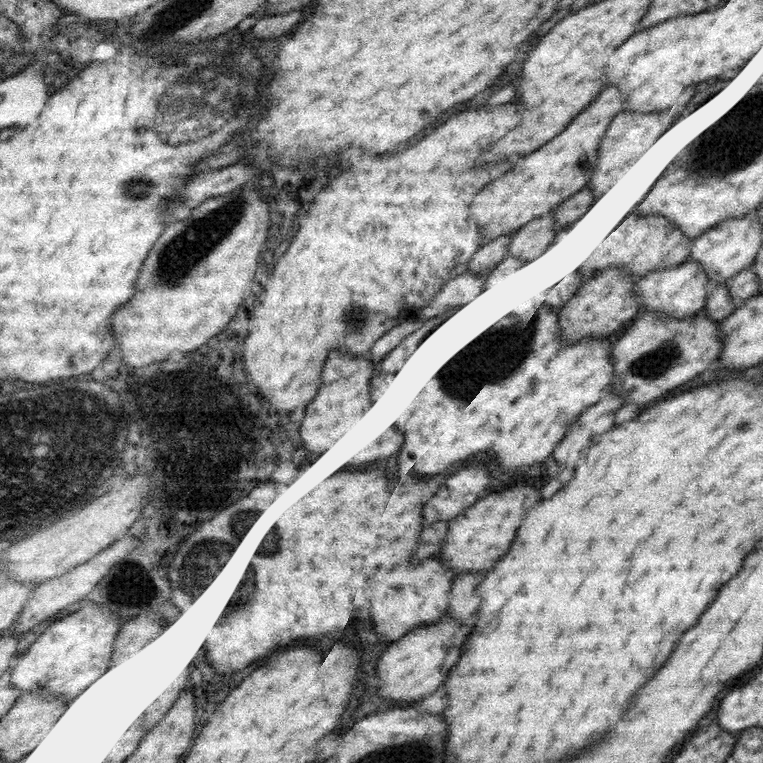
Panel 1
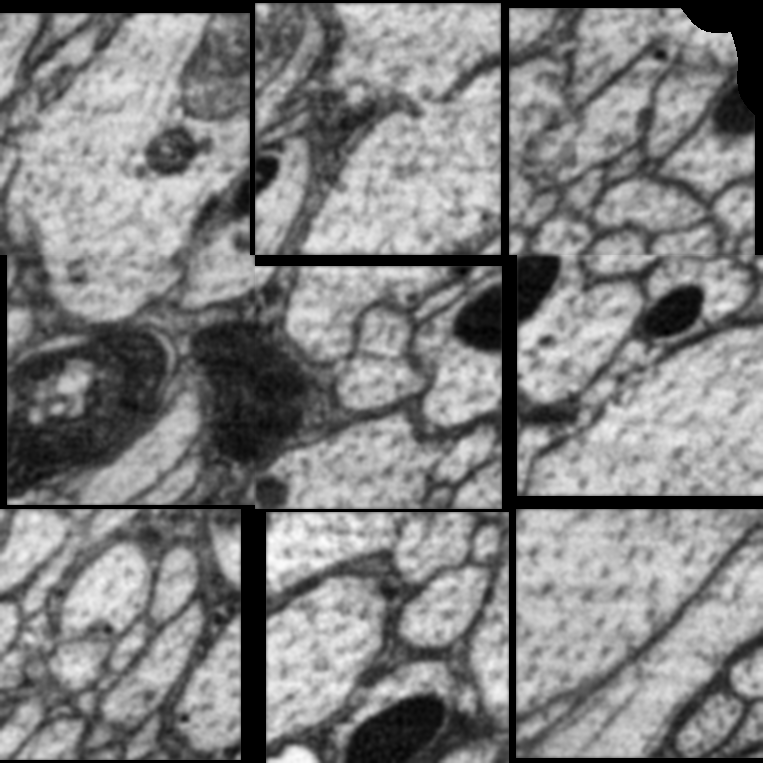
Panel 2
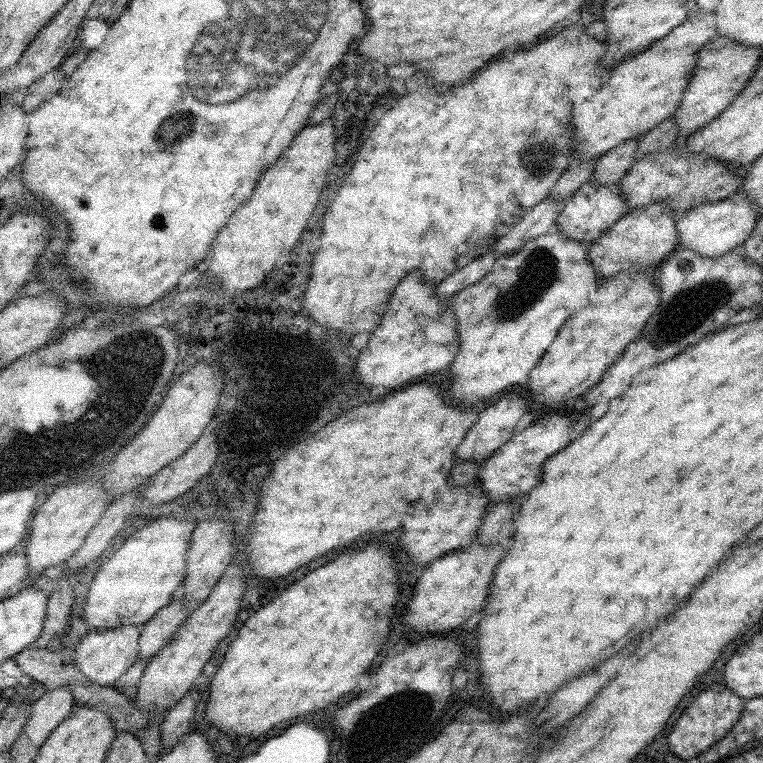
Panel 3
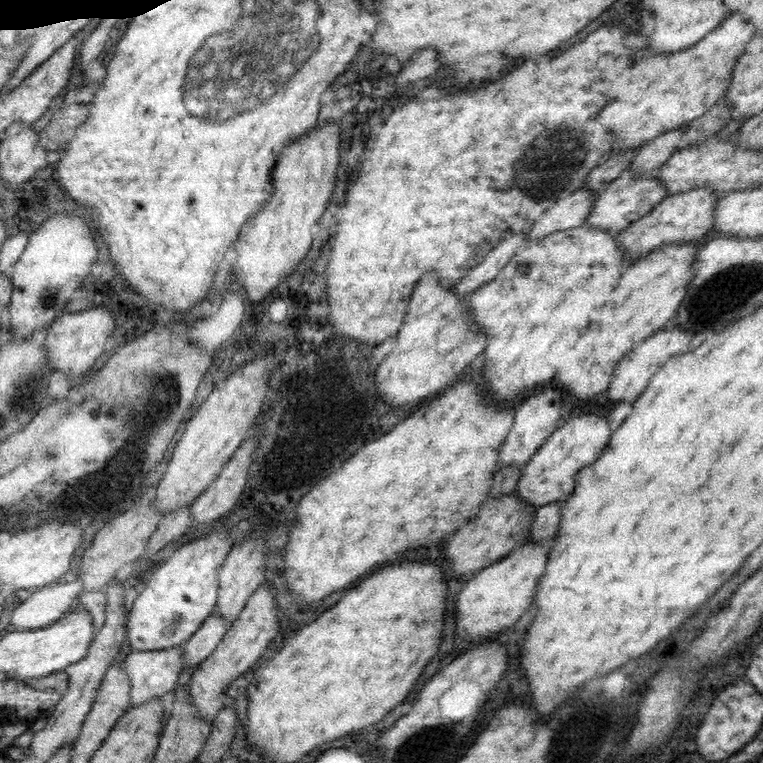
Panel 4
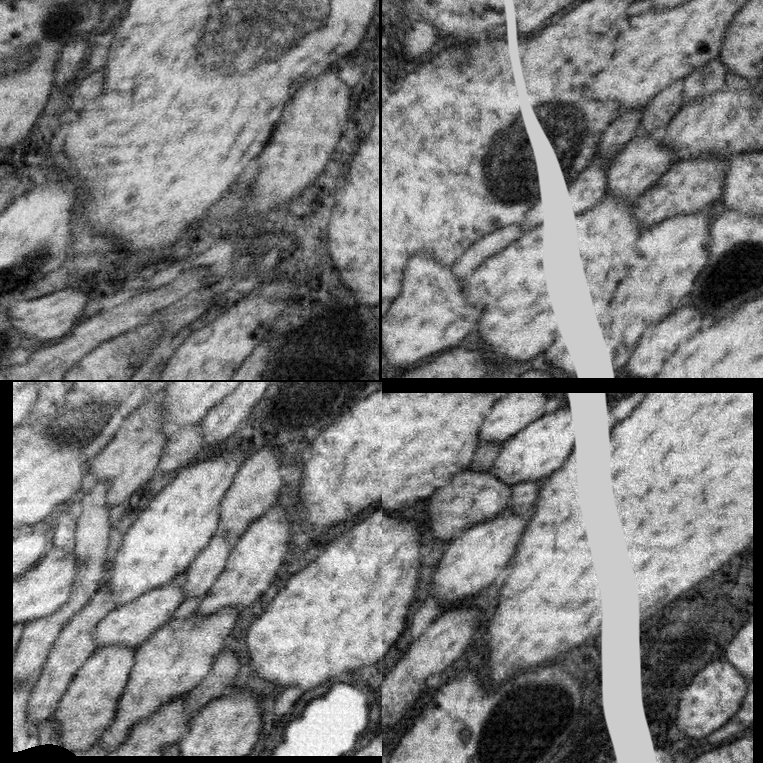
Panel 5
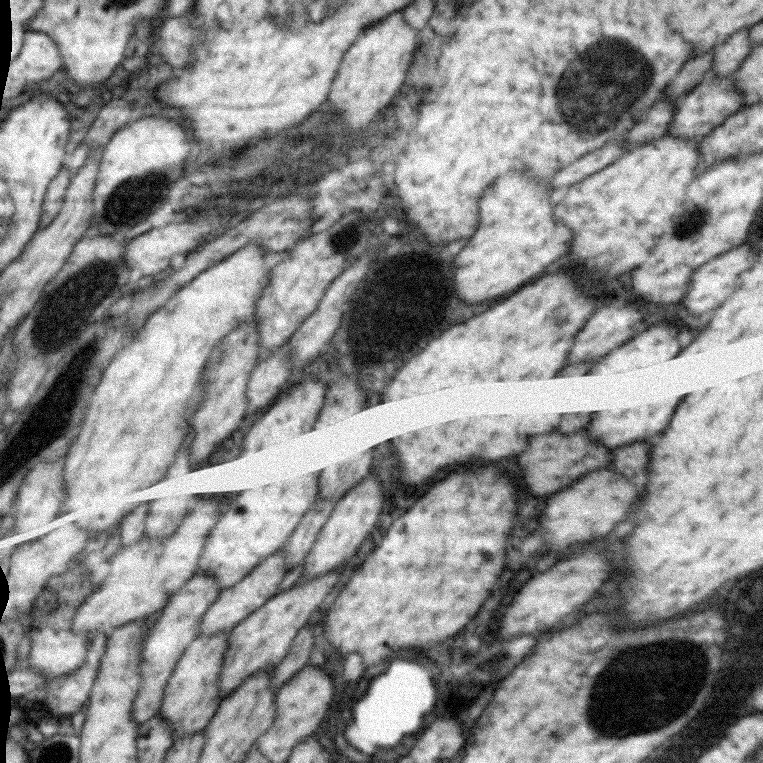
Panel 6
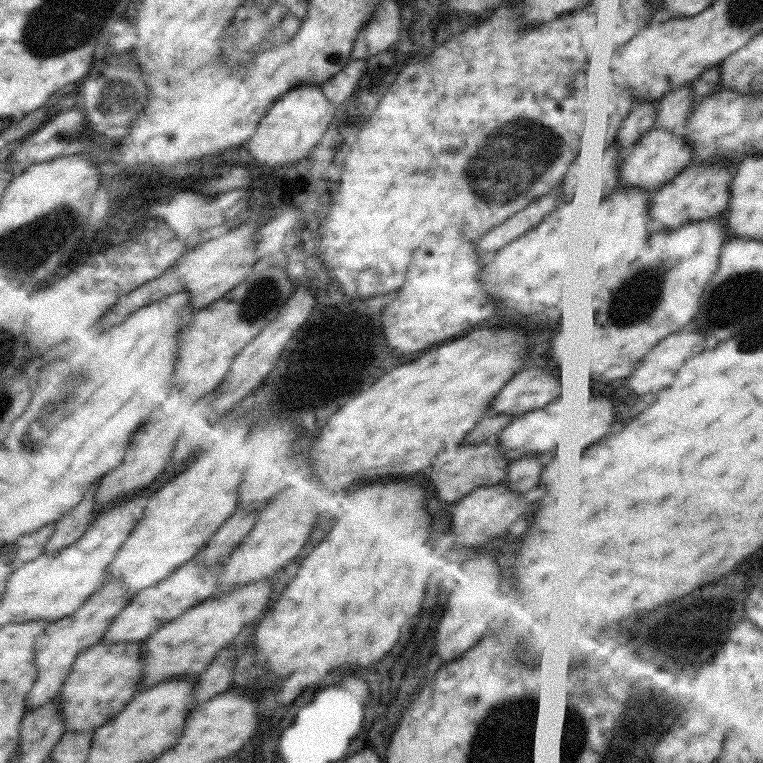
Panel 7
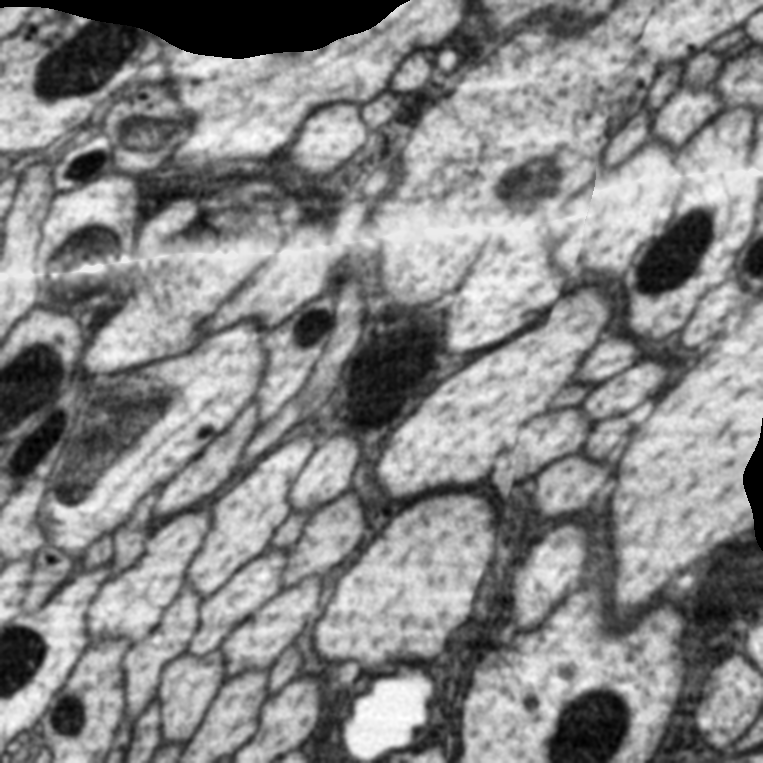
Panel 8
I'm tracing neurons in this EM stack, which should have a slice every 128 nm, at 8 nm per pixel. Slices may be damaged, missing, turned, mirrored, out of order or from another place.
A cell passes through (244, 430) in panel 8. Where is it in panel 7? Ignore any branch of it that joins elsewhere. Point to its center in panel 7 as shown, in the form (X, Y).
(149, 452)

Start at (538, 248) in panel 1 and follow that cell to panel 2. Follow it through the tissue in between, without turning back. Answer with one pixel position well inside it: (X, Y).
(580, 197)

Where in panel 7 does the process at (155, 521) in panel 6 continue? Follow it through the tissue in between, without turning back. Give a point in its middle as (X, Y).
(69, 529)

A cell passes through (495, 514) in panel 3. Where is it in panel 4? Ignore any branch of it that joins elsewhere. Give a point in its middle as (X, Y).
(545, 526)

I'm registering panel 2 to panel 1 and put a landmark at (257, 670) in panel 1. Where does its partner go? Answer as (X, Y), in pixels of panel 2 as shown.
(277, 615)

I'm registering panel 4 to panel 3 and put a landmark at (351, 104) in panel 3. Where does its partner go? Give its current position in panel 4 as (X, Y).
(343, 124)

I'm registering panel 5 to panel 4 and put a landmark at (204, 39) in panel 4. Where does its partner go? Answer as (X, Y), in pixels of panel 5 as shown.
(214, 5)

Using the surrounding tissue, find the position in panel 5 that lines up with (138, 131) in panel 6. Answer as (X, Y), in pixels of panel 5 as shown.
(57, 179)

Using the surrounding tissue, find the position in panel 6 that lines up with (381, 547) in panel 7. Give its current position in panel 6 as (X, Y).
(465, 514)

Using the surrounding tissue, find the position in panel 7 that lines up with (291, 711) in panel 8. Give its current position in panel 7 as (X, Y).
(247, 702)

